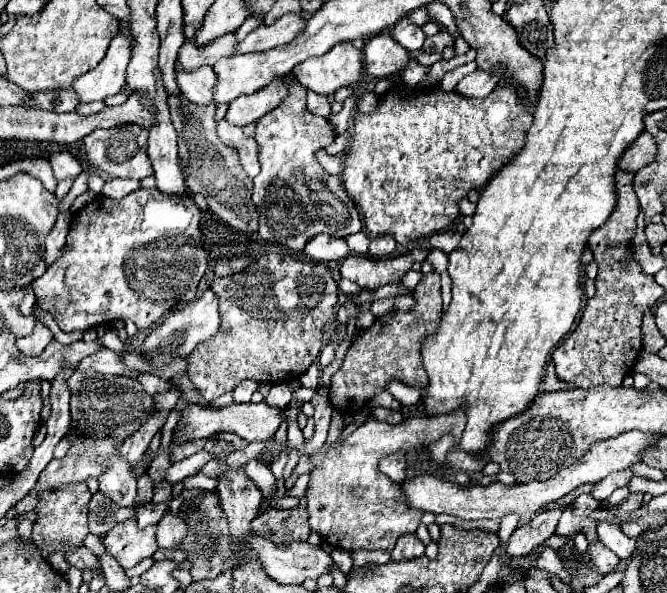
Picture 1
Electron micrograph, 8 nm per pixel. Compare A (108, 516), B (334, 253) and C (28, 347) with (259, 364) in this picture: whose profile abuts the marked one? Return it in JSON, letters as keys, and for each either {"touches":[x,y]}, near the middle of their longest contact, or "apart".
{"A":"apart","B":{"touches":[319,262]},"C":"apart"}

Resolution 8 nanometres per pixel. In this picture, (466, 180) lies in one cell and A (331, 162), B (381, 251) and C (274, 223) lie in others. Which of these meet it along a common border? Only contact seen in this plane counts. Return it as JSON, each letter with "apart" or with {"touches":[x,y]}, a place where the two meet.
{"A":{"touches":[342,162]},"B":{"touches":[386,233]},"C":{"touches":[352,201]}}

